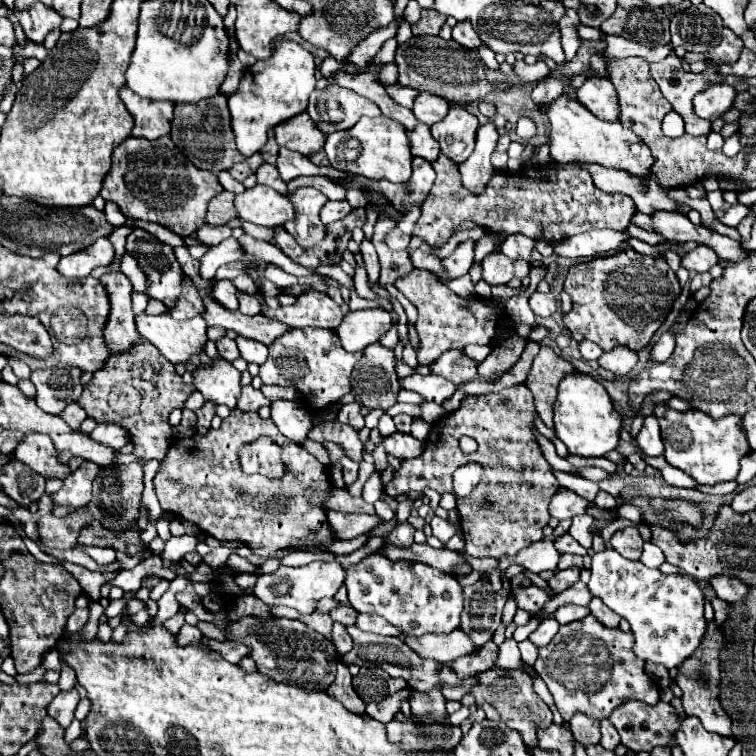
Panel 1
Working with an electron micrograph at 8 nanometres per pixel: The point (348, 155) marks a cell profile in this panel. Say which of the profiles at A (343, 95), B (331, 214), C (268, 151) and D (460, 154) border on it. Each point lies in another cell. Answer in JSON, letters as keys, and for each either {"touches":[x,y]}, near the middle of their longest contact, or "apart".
{"A":{"touches":[354,123]},"B":"apart","C":"apart","D":"apart"}

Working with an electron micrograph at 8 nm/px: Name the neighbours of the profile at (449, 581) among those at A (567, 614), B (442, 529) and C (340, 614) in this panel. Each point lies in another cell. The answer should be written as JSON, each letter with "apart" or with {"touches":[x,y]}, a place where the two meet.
{"A":"apart","B":"apart","C":{"touches":[353,608]}}

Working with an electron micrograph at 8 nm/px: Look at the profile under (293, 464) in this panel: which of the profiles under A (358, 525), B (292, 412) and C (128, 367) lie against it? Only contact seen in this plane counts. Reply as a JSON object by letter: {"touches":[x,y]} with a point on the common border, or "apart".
{"A":{"touches":[328,525]},"B":{"touches":[282,433]},"C":{"touches":[166,449]}}

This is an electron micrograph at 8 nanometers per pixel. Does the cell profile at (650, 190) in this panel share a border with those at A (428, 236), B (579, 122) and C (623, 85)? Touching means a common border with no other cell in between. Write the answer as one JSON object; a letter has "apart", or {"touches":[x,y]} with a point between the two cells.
{"A":{"touches":[599,188]},"B":{"touches":[609,167]},"C":{"touches":[658,182]}}

